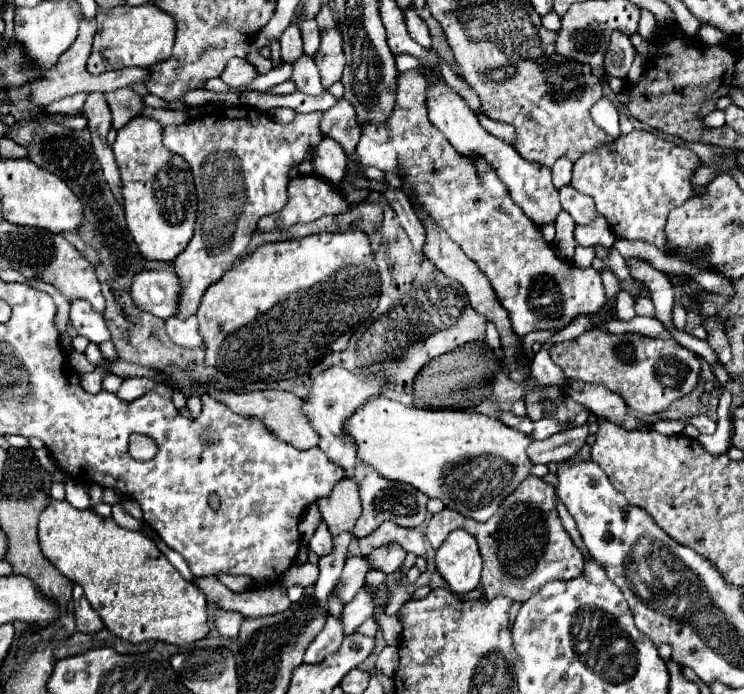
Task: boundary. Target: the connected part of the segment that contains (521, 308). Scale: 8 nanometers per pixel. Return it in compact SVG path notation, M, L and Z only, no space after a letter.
M420 71L400 73L396 105L390 119L382 125L368 123L362 127L362 137L356 147L360 163L364 167L394 171L404 181L404 191L416 193L414 201L420 203L442 229L448 231L452 241L456 241L462 247L462 251L472 261L476 261L476 265L480 265L480 271L488 277L498 301L510 313L512 329L518 337L542 329L560 331L566 325L570 325L578 315L598 313L608 303L600 273L592 267L578 269L558 259L554 249L544 243L540 227L532 219L528 219L518 205L514 205L514 201L508 195L508 189L496 177L496 171L484 159L472 161L470 157L464 157L456 153L456 149L452 149L444 133L440 133L440 129L436 129L428 121L426 87L426 79Z

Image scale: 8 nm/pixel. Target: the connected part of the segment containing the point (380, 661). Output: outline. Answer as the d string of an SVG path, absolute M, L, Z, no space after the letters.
M386 647L378 659L376 659L376 669L382 671L386 677L392 677L394 671L396 671L396 665L398 665L398 647Z

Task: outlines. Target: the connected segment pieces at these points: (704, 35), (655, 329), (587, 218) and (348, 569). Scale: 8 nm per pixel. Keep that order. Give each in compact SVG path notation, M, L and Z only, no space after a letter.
M700 25L698 35L700 35L700 43L702 43L702 45L704 45L704 43L706 43L706 45L720 45L722 41L728 39L726 33L722 33L720 29L716 29L716 27L712 27L712 25Z
M616 317L616 323L606 323L608 333L636 333L644 337L666 337L672 339L670 331L656 317L634 317L632 321L622 321Z
M570 185L560 189L560 199L562 199L562 209L568 211L576 223L592 223L598 215L592 197L578 193Z
M348 557L346 559L346 565L344 565L344 571L342 571L342 577L340 581L336 583L334 587L334 593L336 597L346 605L354 599L354 595L362 589L364 585L364 577L366 577L366 571L372 569L368 559L366 557Z

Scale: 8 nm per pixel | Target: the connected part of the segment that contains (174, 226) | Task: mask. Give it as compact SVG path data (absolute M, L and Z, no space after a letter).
M136 115L118 131L112 149L120 171L122 203L130 235L146 259L170 263L194 235L196 189L188 163L170 149L164 149L162 131L164 127L158 121Z

